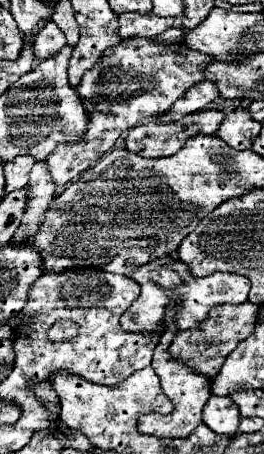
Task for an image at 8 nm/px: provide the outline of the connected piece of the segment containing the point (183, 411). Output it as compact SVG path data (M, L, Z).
M173 303L169 305L169 309L165 309L165 323L169 325L167 331L169 333L163 333L157 349L155 349L155 355L153 355L153 363L151 367L157 371L159 379L161 379L161 387L165 391L165 395L173 401L175 405L175 411L169 413L169 415L159 415L159 413L147 413L138 420L138 430L145 435L155 435L157 437L168 438L185 438L189 433L193 433L193 429L201 423L201 409L203 405L207 403L207 399L211 397L211 379L197 373L191 365L185 365L181 363L179 359L175 359L171 353L169 353L169 345L171 341L175 339L177 335L177 325L173 323L177 317L177 309L173 307Z

